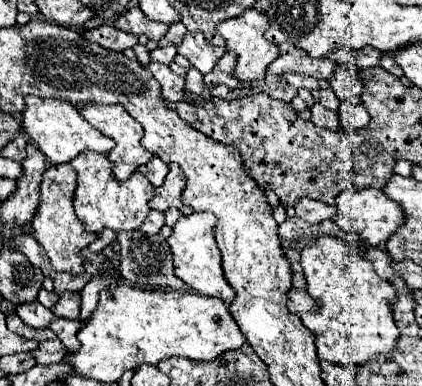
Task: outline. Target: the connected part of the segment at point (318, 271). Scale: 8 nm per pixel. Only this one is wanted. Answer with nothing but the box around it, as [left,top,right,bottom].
[299,235,399,367]

